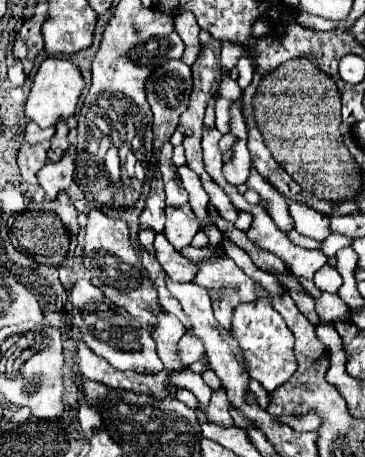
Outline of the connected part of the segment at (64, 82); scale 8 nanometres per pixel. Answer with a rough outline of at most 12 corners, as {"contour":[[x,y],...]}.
{"contour":[[61,58],[43,60],[25,102],[41,128],[73,116],[83,82]]}

